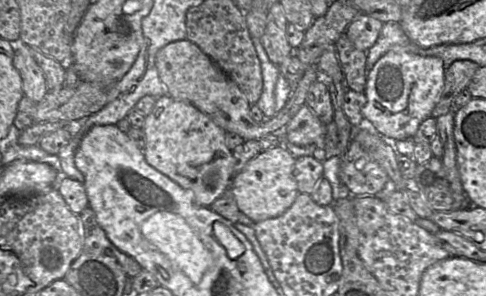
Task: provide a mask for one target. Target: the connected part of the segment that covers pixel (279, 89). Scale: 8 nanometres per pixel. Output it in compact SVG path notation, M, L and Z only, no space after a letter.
M251 38L260 61L262 73L262 92L256 102L265 118L272 117L286 104L292 85L279 72L278 66L269 59L260 39Z

